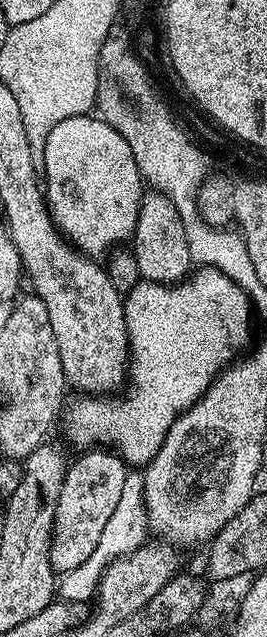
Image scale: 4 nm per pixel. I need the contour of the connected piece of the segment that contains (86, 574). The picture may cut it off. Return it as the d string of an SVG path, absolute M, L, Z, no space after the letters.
M131 470L125 478L121 499L117 502L112 516L109 517L109 523L105 526L105 531L101 533L101 538L97 541L97 547L93 549L91 557L81 562L81 566L76 566L74 570L62 573L58 577L58 599L90 601L99 591L99 584L103 580L103 575L107 573L107 567L121 559L122 556L127 556L133 550L137 550L142 544L146 544L148 539L147 511L143 501L143 472Z

